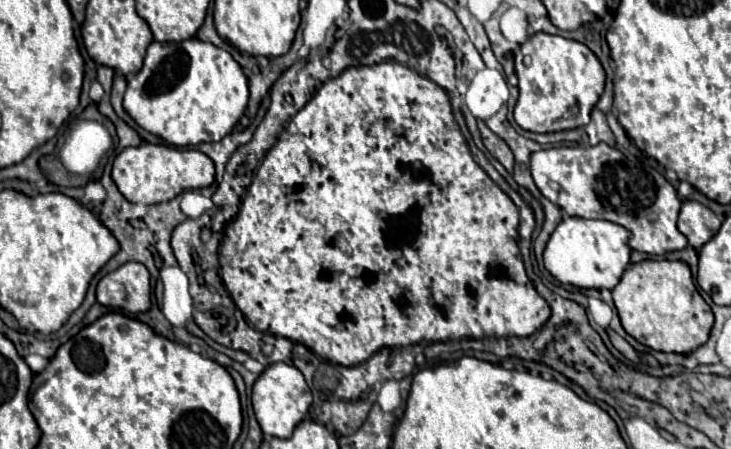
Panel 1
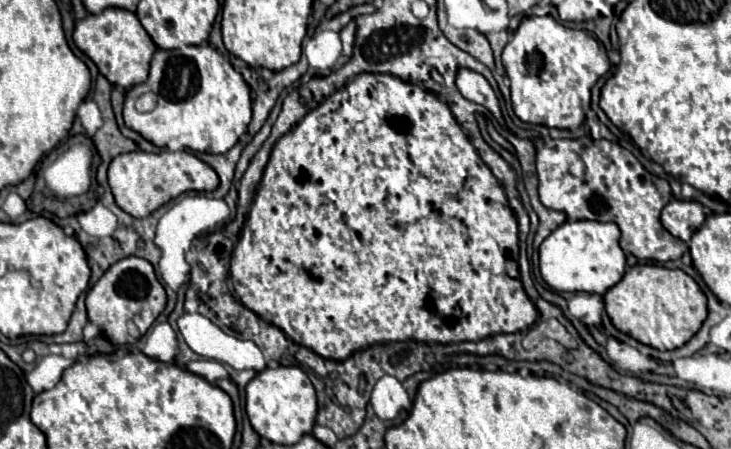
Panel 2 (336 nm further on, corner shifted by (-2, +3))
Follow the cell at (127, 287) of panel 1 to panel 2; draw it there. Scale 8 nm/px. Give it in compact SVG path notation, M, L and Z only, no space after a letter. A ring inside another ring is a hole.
M128 256L112 264L108 272L86 294L88 318L96 322L114 344L136 342L138 336L142 336L154 324L158 314L164 310L164 306L166 306L166 292L154 274L154 266L138 256ZM130 320L136 326L138 334L128 330Z

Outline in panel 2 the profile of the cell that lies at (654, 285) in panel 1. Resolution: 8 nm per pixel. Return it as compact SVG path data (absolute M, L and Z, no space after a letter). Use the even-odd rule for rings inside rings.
M638 264L604 294L606 312L620 332L656 350L674 350L684 346L708 316L706 296L686 272L664 266Z

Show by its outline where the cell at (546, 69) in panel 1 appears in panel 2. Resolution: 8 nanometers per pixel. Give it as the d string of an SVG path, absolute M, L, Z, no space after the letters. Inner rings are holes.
M526 16L512 40L504 46L502 64L510 80L512 90L512 108L522 122L542 124L548 128L568 128L574 130L585 120L585 113L590 109L592 86L610 70L610 60L604 46L584 30L572 30L558 24L552 16Z

